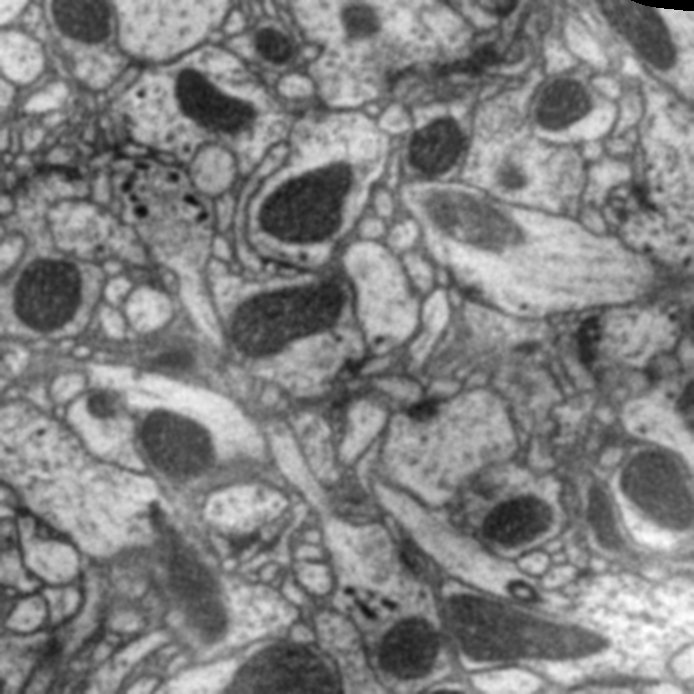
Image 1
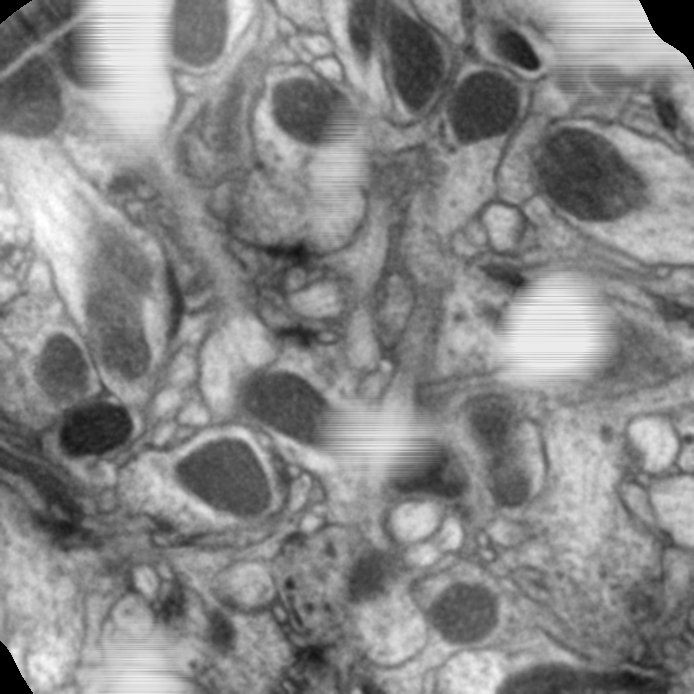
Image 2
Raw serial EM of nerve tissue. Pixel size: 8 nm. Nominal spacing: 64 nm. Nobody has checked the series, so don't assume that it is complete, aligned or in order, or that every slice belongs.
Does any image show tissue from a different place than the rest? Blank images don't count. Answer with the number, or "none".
none

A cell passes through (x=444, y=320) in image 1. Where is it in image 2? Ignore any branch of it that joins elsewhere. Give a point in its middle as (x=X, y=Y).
(x=193, y=327)

